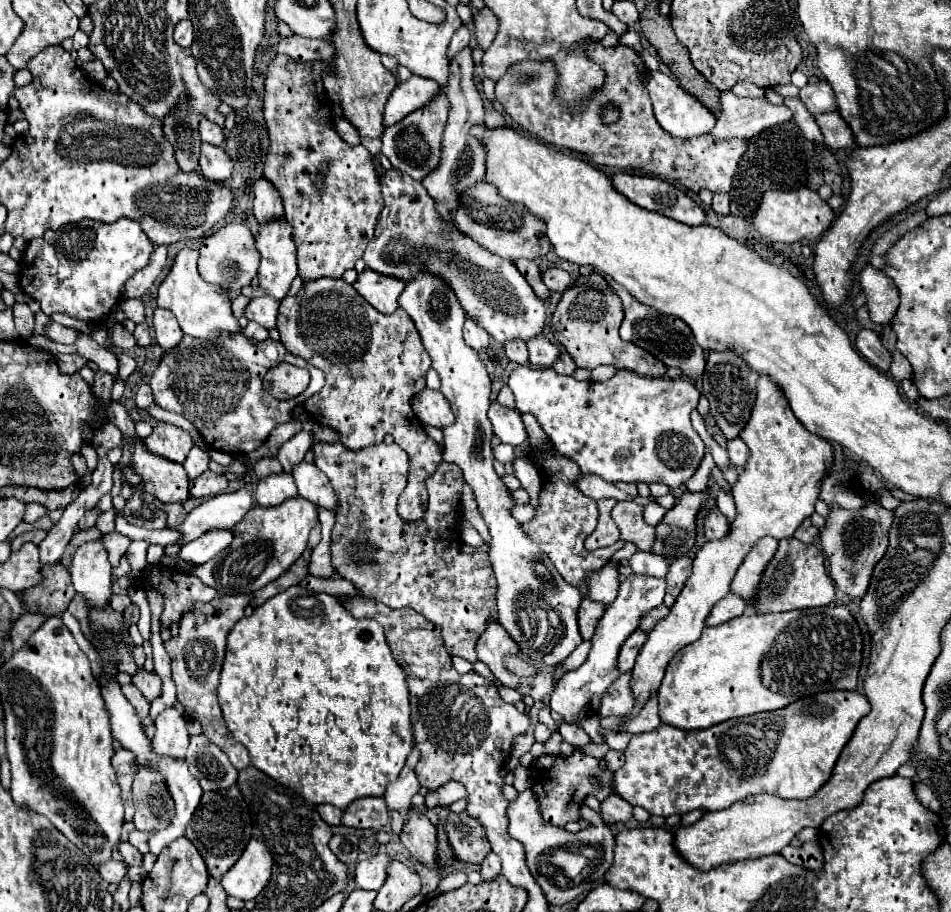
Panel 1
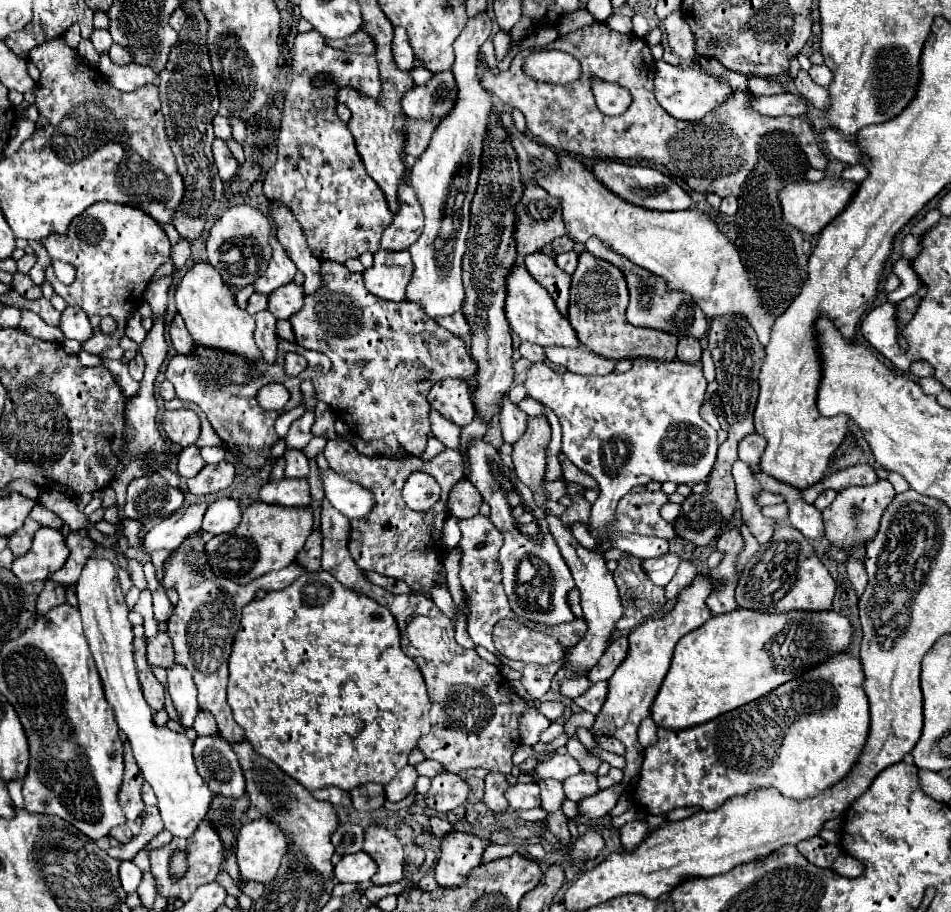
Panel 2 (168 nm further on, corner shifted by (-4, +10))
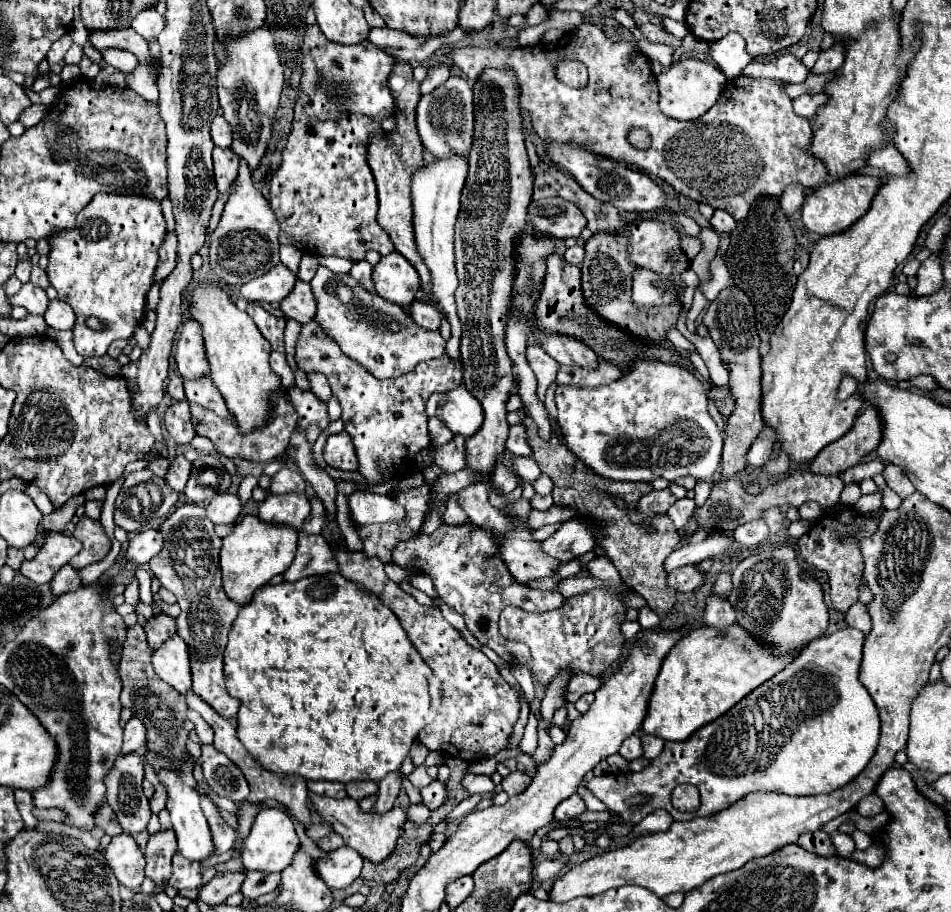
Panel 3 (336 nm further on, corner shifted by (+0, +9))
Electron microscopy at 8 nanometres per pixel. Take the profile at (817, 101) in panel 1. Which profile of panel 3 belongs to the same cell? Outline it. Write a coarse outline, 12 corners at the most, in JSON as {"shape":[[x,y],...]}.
{"shape":[[842,47],[822,51],[810,73],[830,73],[844,61]]}

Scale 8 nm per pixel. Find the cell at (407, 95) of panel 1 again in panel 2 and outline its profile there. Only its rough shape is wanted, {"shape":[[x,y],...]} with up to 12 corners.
{"shape":[[452,72],[402,98],[408,118],[446,118],[456,104]]}

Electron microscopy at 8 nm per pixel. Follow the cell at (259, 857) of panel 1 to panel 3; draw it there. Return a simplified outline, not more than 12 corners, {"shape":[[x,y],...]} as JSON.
{"shape":[[262,809],[244,839],[248,871],[282,873],[300,841],[282,809]]}

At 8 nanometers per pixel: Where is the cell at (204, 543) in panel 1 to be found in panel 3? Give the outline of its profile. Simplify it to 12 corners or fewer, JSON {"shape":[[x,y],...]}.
{"shape":[[220,493],[208,503],[214,525],[232,525],[240,517],[238,495]]}

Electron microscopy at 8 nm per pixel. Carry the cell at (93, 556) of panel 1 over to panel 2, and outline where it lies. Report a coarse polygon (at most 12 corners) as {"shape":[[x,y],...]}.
{"shape":[[90,558],[78,608],[106,700],[190,838],[212,802],[192,742],[152,722],[116,566]]}

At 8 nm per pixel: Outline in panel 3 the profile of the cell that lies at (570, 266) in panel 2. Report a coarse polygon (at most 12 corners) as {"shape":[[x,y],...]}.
{"shape":[[582,245],[566,249],[564,259],[570,265],[580,265],[584,257]]}

